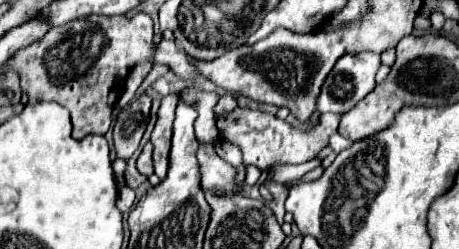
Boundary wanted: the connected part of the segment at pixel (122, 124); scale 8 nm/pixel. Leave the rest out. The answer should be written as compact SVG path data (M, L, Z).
M141 94L137 96L135 102L131 102L125 110L119 112L113 126L117 158L129 160L133 152L139 148L139 142L149 122L149 110L151 110L151 98L147 94Z

